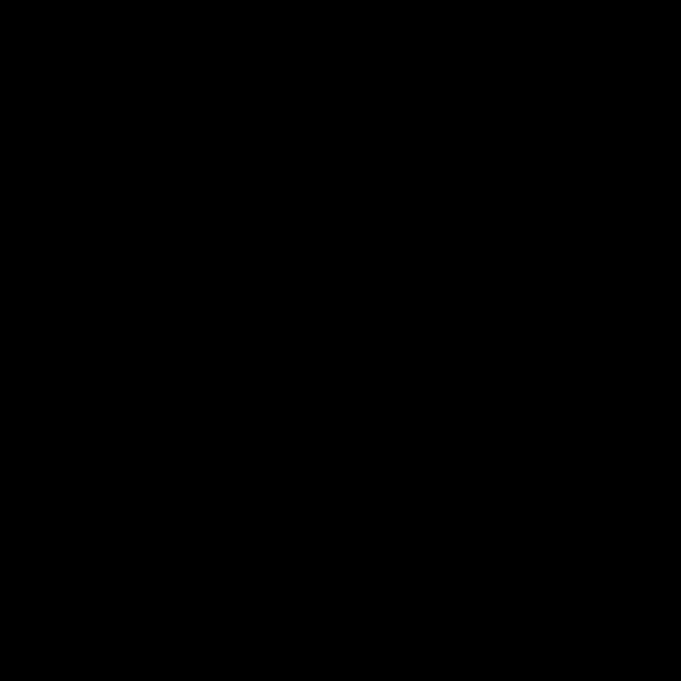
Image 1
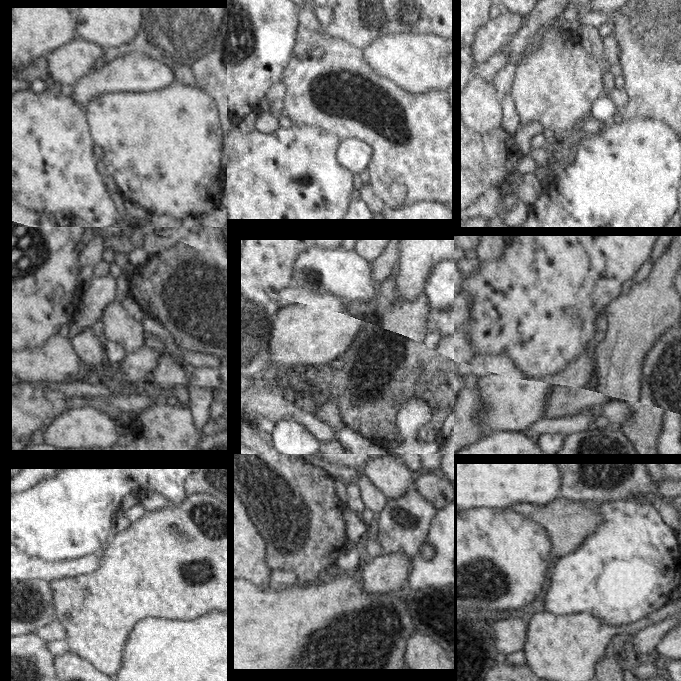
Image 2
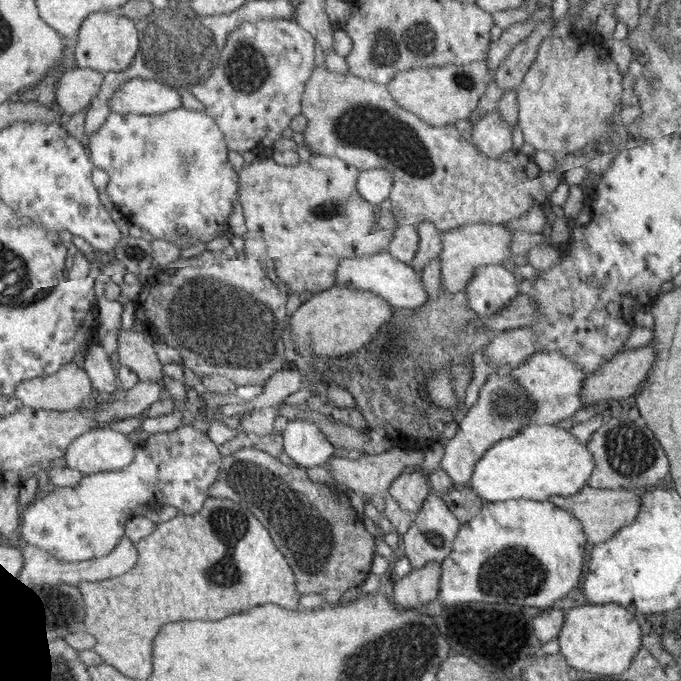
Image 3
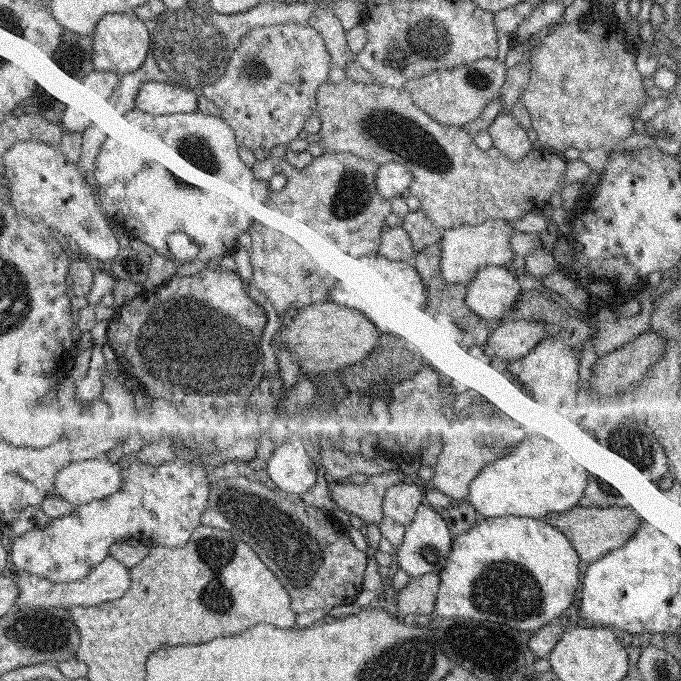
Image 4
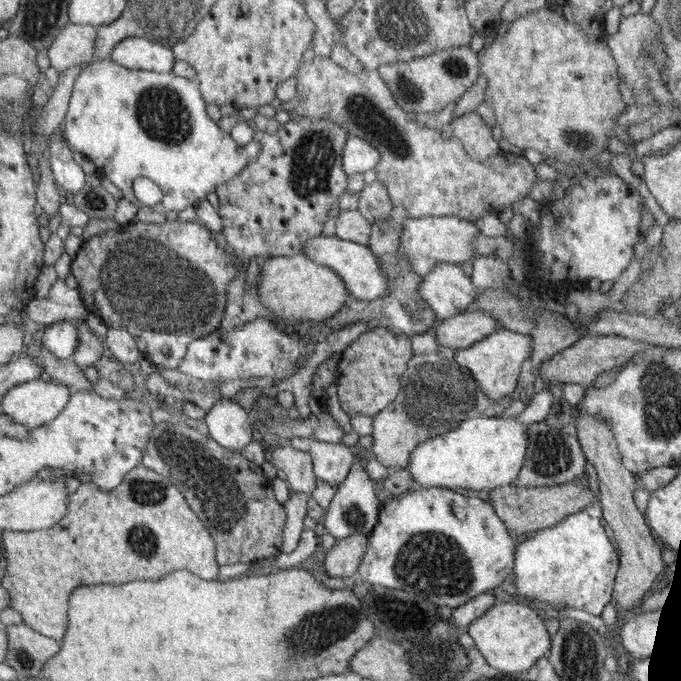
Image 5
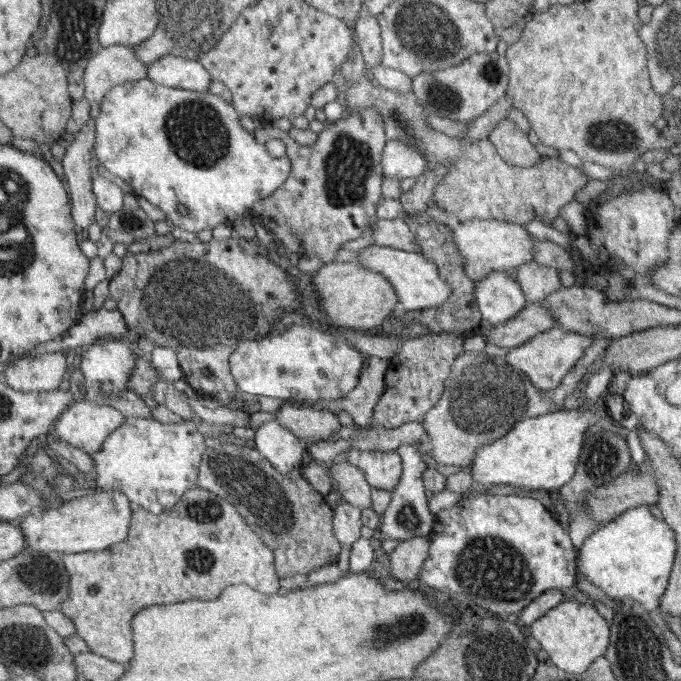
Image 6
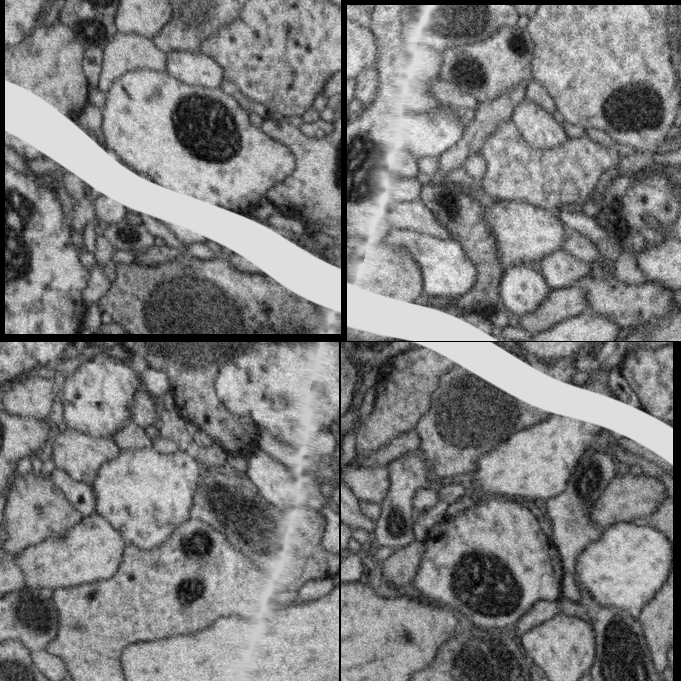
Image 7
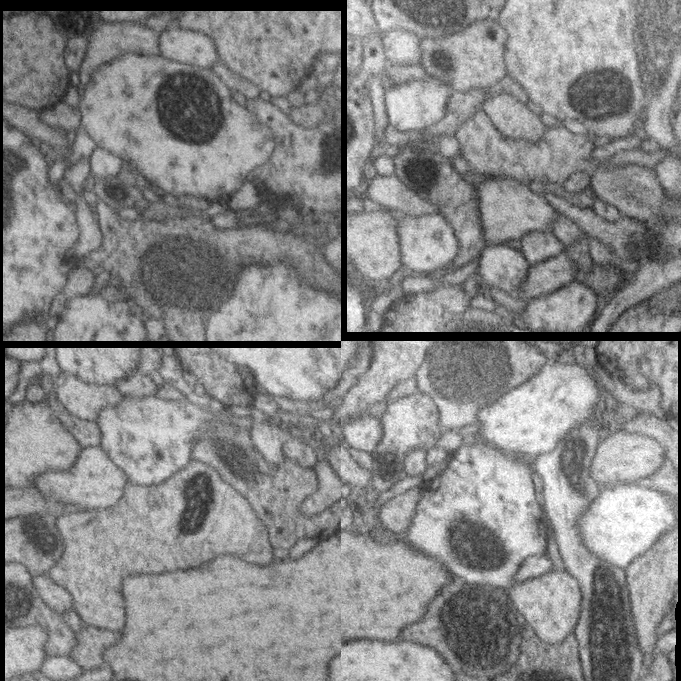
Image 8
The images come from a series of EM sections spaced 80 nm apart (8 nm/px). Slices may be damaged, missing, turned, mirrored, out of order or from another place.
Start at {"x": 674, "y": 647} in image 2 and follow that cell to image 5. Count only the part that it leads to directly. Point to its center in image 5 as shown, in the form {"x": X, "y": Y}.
{"x": 650, "y": 634}

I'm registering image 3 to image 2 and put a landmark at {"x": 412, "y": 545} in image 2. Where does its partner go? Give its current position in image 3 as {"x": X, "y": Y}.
{"x": 434, "y": 564}

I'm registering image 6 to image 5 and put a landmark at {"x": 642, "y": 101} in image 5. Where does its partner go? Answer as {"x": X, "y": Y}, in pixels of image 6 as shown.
{"x": 671, "y": 94}

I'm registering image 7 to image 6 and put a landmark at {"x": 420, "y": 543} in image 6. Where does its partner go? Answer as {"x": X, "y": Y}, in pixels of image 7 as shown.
{"x": 405, "y": 556}

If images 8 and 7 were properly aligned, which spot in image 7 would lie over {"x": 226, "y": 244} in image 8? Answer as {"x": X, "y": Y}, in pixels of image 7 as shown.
{"x": 237, "y": 289}

